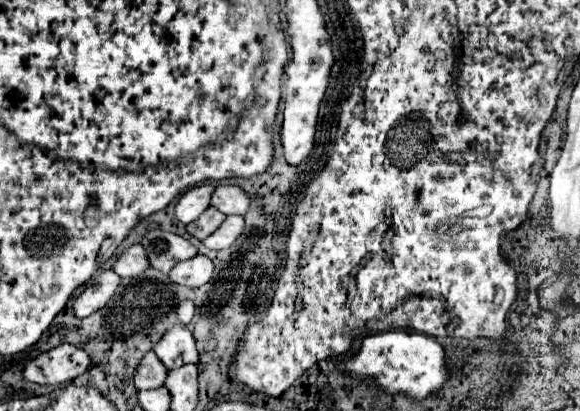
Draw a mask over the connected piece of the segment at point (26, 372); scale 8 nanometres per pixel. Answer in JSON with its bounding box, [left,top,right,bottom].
[23,343,91,385]

